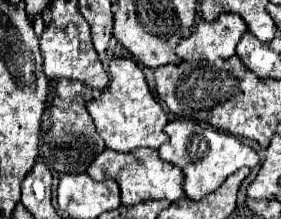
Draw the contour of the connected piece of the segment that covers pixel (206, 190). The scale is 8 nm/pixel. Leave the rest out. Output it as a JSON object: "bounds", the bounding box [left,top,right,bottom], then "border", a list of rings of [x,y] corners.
{"bounds":[158,119,260,201],"border":[[[176,119],[176,121],[170,121],[164,131],[170,137],[170,141],[158,149],[158,155],[164,161],[182,169],[182,173],[186,177],[184,191],[192,201],[200,201],[204,195],[214,193],[220,187],[220,183],[224,183],[226,177],[232,175],[234,171],[238,171],[240,167],[254,169],[260,161],[256,151],[252,147],[244,145],[238,137],[234,137],[226,131],[214,129],[214,127],[202,127],[196,121]]]}

